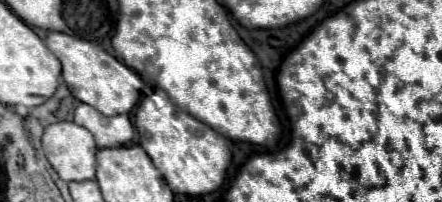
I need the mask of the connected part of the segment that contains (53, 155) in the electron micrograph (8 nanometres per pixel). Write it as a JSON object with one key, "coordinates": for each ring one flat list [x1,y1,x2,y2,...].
{"coordinates":[[73,121,45,127,43,153,63,181,95,179,97,145,93,135]]}

